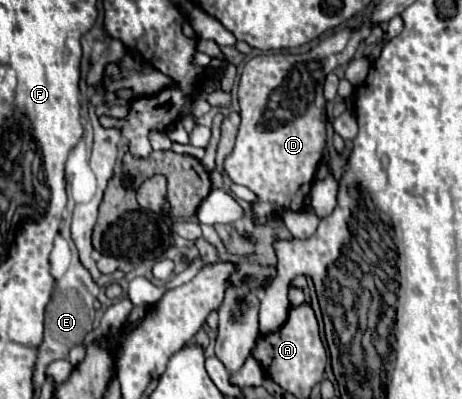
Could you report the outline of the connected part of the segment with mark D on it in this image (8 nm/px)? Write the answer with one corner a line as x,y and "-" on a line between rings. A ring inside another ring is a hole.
361,28
359,32
341,30
321,40
313,50
305,54
261,54
253,56
245,64
239,82
241,126
235,148
231,156
227,156
225,160
225,174
235,184
243,184
257,194
259,204
253,206
257,222
263,224
265,216
269,216
275,208
291,208
291,210
303,208
303,198
309,194
313,186
313,176
325,150
325,98
323,98
325,76
333,72
337,66
349,62
359,42
363,42
367,36
369,28

